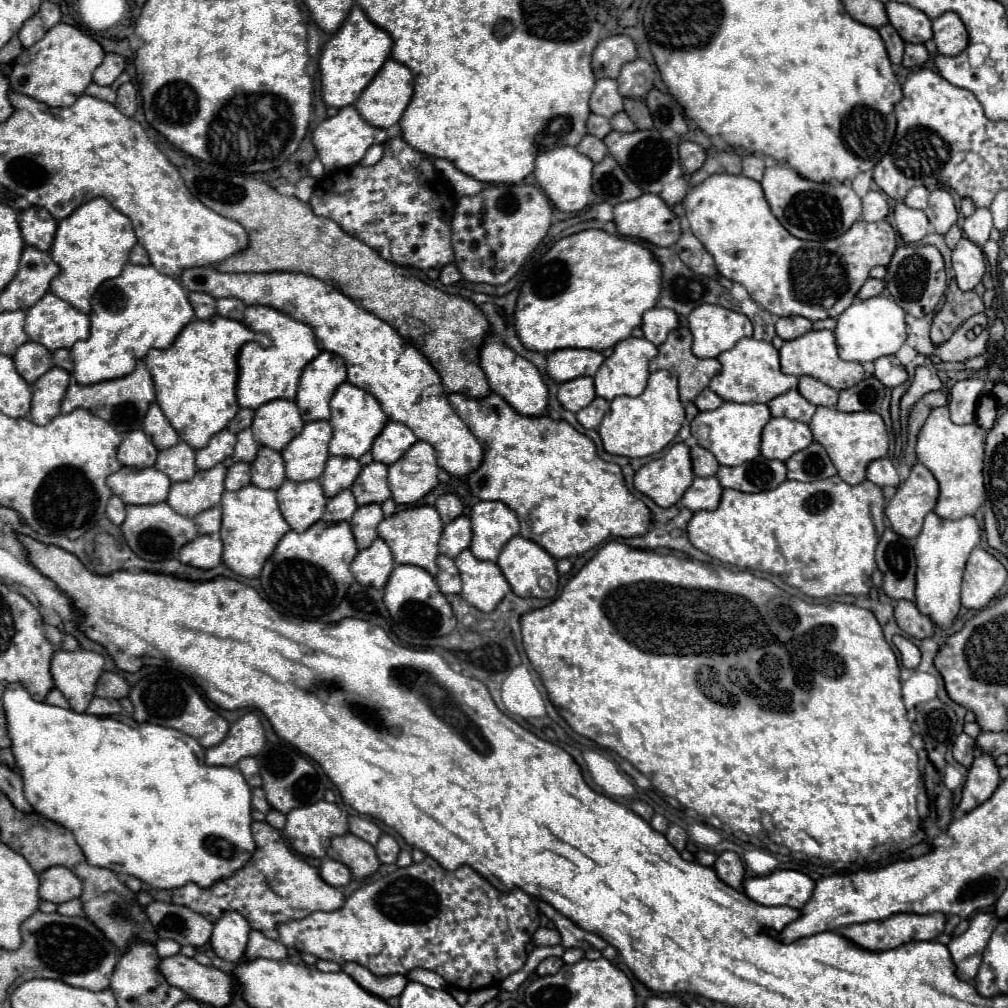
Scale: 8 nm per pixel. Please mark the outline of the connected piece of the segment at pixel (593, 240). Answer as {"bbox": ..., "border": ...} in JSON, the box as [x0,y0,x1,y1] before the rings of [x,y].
{"bbox":[515,229,659,353],"border":[[[587,229],[557,241],[541,259],[533,279],[529,279],[519,293],[515,309],[515,329],[521,343],[539,353],[551,353],[567,347],[583,347],[603,351],[631,337],[631,331],[641,325],[641,317],[647,309],[653,309],[659,299],[659,261],[651,255],[651,249],[621,237],[613,237],[599,229]]]}

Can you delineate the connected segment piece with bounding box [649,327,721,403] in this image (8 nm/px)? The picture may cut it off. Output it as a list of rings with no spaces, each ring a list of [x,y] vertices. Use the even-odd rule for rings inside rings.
[[[679,327],[671,331],[667,341],[659,347],[659,355],[649,363],[649,371],[665,369],[679,379],[683,403],[695,401],[709,381],[721,373],[721,363],[717,359],[699,359],[691,353],[691,341],[689,329]]]

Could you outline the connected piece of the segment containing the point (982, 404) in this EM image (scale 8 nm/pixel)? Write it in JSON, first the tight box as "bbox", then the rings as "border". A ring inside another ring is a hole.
{"bbox":[977,395,997,431],"border":[[[983,395],[979,399],[979,407],[977,407],[977,425],[985,431],[989,431],[995,425],[997,419],[997,399],[993,395]]]}

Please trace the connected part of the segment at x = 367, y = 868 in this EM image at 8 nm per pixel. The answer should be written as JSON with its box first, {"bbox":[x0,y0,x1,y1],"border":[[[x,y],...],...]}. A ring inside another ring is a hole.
{"bbox":[327,833,379,879],"border":[[[345,833],[341,837],[337,835],[335,839],[331,839],[331,847],[327,849],[327,855],[335,861],[345,863],[355,879],[365,879],[373,875],[379,867],[375,847],[351,833]]]}

